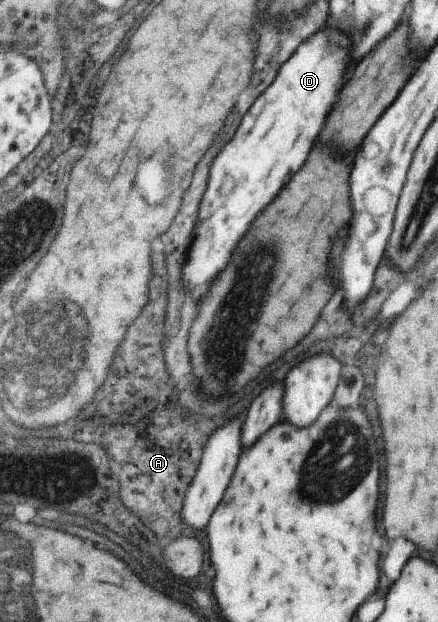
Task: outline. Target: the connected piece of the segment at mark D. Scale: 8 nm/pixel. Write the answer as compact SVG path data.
M324 27L298 47L298 55L294 55L286 67L278 69L272 85L250 105L234 137L222 147L210 167L208 189L202 195L193 240L181 269L183 284L190 291L203 291L216 279L250 221L288 181L288 173L300 169L336 101L348 67L348 37L332 27Z

